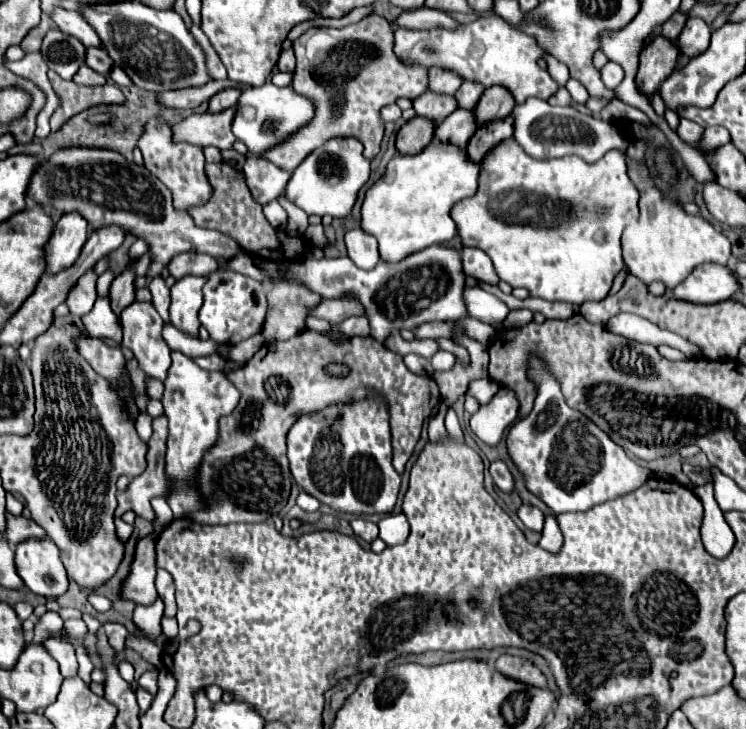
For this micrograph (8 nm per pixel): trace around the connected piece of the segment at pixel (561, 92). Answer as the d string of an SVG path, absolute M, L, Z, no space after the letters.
M560 86L560 88L558 88L558 92L556 92L556 94L552 94L552 98L548 98L548 102L550 102L552 106L568 106L572 100L570 100L568 90L566 90L564 86Z

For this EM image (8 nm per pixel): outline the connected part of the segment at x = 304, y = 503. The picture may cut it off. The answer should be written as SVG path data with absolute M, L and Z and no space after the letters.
M300 492L300 494L298 494L298 506L300 506L302 510L306 510L306 512L316 512L316 510L320 508L320 502L318 502L316 498L308 496L306 492Z

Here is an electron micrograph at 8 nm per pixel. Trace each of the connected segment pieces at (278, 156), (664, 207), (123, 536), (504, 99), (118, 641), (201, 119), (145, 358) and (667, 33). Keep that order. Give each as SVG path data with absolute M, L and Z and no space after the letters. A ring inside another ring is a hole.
M370 14L346 28L314 27L302 34L294 42L298 64L292 86L298 94L316 102L316 118L312 120L312 126L304 126L296 138L290 138L284 146L276 146L276 150L268 150L264 158L272 160L282 170L292 172L308 152L334 136L358 138L364 144L364 154L374 158L380 152L384 134L380 110L394 104L398 98L418 98L426 92L428 84L426 70L420 70L420 66L404 66L398 58L394 58L392 38L394 34L390 30L390 22L376 14Z
M628 160L628 172L640 190L640 216L632 226L624 230L622 236L624 262L628 264L632 276L640 278L640 282L644 284L664 282L664 298L668 298L672 296L676 284L680 284L696 266L706 262L724 264L724 246L730 246L730 240L724 234L716 232L714 226L704 218L684 214L678 204L660 194L654 188L650 166ZM692 240L698 240L698 244L692 246Z
M116 518L116 536L118 536L118 540L120 540L122 544L126 544L128 538L132 536L132 526L126 524L122 518Z
M492 86L492 90L484 90L482 98L474 108L476 124L486 126L492 120L508 118L514 104L516 102L512 102L512 96L508 94L508 90L500 90L500 86Z
M112 622L104 624L102 628L104 628L106 636L108 636L108 642L110 642L110 646L112 646L116 652L122 652L122 650L126 648L126 644L124 644L124 642L126 642L128 630L126 630L122 624L112 624Z
M236 106L226 108L218 114L192 114L174 126L176 140L186 140L202 148L216 146L220 150L228 150L236 142L236 136L232 134L234 114Z
M134 302L122 312L122 346L134 352L140 368L160 382L166 380L171 365L171 349L162 338L162 318L150 302ZM158 366L158 368L156 368Z
M674 12L672 14L672 18L668 18L662 26L660 26L660 34L664 36L664 38L668 38L668 40L676 40L678 38L678 34L680 34L680 30L684 28L684 22L686 22L686 14L680 14L680 12Z

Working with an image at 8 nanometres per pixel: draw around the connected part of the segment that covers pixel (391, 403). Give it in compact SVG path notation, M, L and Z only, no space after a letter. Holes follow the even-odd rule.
M304 330L296 334L294 338L286 342L276 342L270 346L262 346L248 364L228 376L234 386L242 392L242 400L236 406L236 410L230 416L220 418L220 442L216 448L212 448L206 458L204 466L200 468L200 488L204 494L208 494L208 502L212 502L212 510L208 514L196 514L196 522L200 524L232 524L232 522L264 522L286 506L290 488L292 488L292 478L290 478L290 468L288 468L288 458L286 458L286 434L290 426L302 416L302 414L312 414L320 412L328 406L338 404L350 404L358 402L360 398L368 398L372 394L380 394L386 398L388 414L390 414L390 430L392 430L392 466L398 474L404 472L404 466L408 458L412 456L416 442L420 438L420 430L424 420L432 414L436 404L440 402L440 392L432 376L420 376L412 374L404 358L392 350L388 350L384 344L376 342L372 336L368 338L346 338L344 342L332 342L326 336ZM328 362L344 362L350 366L350 376L348 378L328 378L324 374L324 366Z

